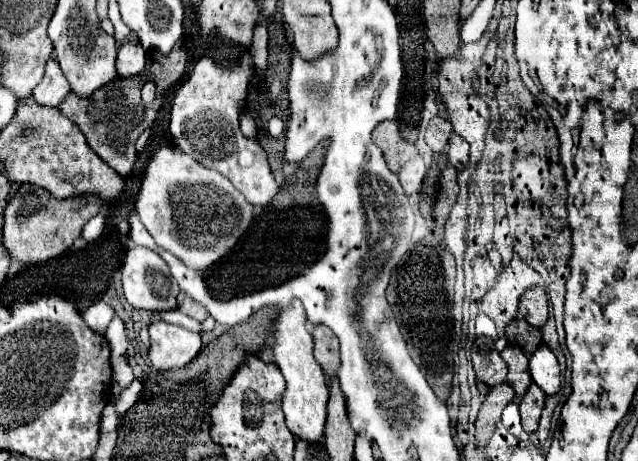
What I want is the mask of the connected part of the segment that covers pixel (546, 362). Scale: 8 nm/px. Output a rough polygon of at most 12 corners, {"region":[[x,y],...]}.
{"region":[[547,345],[529,357],[533,381],[551,397],[561,389],[559,363]]}

